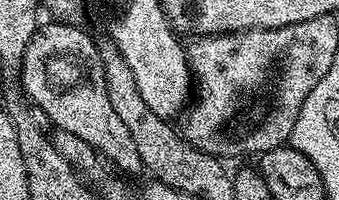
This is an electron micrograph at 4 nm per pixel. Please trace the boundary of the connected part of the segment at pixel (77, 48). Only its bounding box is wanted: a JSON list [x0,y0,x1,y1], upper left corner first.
[19,20,144,176]

